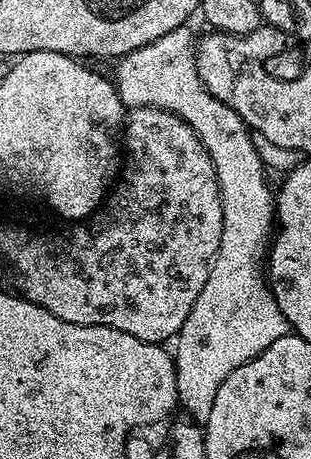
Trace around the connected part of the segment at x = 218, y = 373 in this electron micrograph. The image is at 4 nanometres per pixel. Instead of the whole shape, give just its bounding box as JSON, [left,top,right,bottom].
[114,26,290,424]

